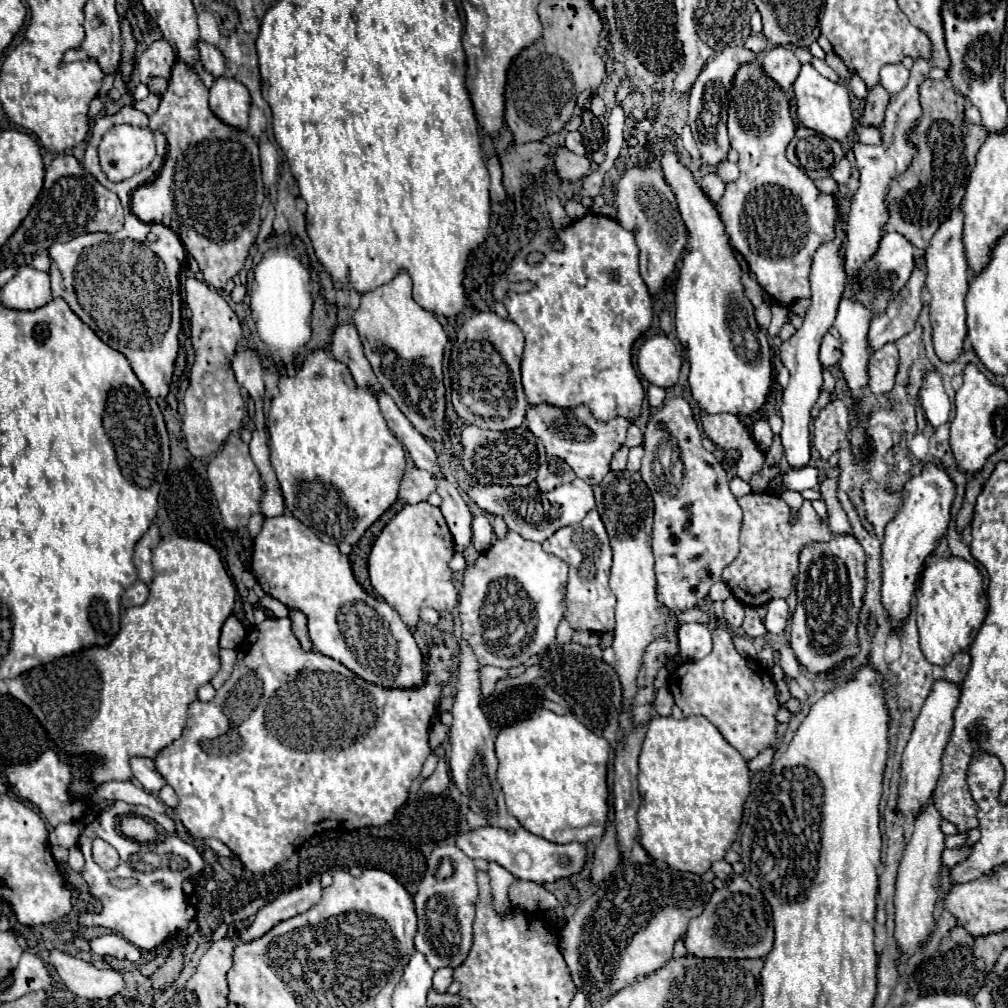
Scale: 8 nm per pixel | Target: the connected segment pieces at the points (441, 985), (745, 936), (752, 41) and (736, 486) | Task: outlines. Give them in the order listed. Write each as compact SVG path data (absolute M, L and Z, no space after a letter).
M448 967L438 969L434 973L434 985L432 985L432 989L438 991L438 993L444 993L450 983L452 983L452 969L448 969Z
M732 875L726 879L722 889L716 889L704 907L704 911L694 917L688 925L686 947L690 955L696 957L720 957L720 959L764 959L774 945L774 925L772 909L764 895L754 889L742 875Z
M750 35L746 39L744 47L750 49L750 51L754 51L754 53L762 53L762 51L768 49L768 41L762 35Z
M734 477L734 479L730 481L730 491L732 491L736 497L744 497L744 495L748 495L752 489L750 489L750 485L748 485L746 481L742 481L740 477Z

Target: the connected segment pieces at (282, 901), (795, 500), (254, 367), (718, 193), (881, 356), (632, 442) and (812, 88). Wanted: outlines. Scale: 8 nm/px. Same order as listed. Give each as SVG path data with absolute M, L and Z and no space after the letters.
M312 879L310 883L304 883L302 887L296 887L288 893L282 893L278 899L274 899L272 903L264 905L254 923L240 935L242 941L252 941L262 937L264 933L268 933L276 923L290 919L298 913L304 913L306 909L310 909L312 905L316 905L322 897L322 885L320 881Z
M770 483L768 489L770 489L770 491L778 491L778 489L780 489L780 491L778 491L780 497L782 497L792 509L796 509L796 511L792 511L794 515L798 513L798 509L800 509L800 505L802 505L802 501L804 501L798 491L790 491L790 489L784 489L784 485L774 485L774 483Z
M252 349L238 351L232 369L236 373L238 383L250 393L250 397L256 401L256 415L262 419L262 403L264 403L264 365L260 361L260 355Z
M710 173L710 175L702 177L700 185L710 195L712 201L718 201L724 195L724 189L726 189L726 183L722 181L722 177L718 173Z
M888 343L876 349L870 357L870 381L872 393L882 395L894 387L894 377L898 371L898 349L894 343Z
M632 423L630 425L630 429L628 429L628 433L626 433L626 447L636 447L636 445L642 445L642 431Z
M810 63L802 65L798 79L794 81L794 95L796 95L796 111L798 119L804 127L822 133L830 139L842 141L854 127L854 117L852 117L852 101L850 101L850 91L842 83L834 83L826 77L822 77Z

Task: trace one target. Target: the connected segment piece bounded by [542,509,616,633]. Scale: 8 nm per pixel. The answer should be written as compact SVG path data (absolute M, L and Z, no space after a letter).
M592 509L580 523L558 529L550 539L542 543L546 553L560 557L568 565L568 585L566 585L566 613L564 619L576 631L606 633L614 631L614 605L616 597L610 591L608 575L612 565L612 549L608 543L608 533L596 509Z

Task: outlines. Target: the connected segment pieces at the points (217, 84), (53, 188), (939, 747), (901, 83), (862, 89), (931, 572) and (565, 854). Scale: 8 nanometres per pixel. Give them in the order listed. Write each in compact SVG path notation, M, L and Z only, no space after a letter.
M218 77L210 89L210 109L226 125L244 131L248 127L250 93L240 81Z
M60 155L46 169L42 193L38 195L34 207L30 209L28 217L22 221L18 231L2 247L2 251L6 251L4 255L6 257L10 255L12 259L18 255L24 255L28 259L40 249L48 249L58 239L58 235L60 241L70 241L80 233L92 233L92 231L114 233L120 231L122 225L124 225L124 211L116 193L108 191L90 173L86 173L84 167L76 161L76 157Z
M936 679L932 685L932 691L914 723L914 731L912 737L904 749L902 755L902 777L900 777L900 805L898 811L902 815L918 815L924 805L928 803L938 775L940 775L940 759L944 753L944 747L948 743L948 737L952 733L952 713L958 705L960 699L960 685L946 681L946 679Z
M902 63L884 65L880 71L880 83L888 93L900 93L908 83L908 69Z
M852 73L852 79L850 79L850 89L852 89L852 93L858 97L858 99L865 99L868 91L863 80L856 75L856 73Z
M928 557L916 589L916 619L920 631L920 647L926 659L946 667L958 651L966 651L974 635L986 619L986 593L982 573L974 563L962 557Z
M480 827L472 829L470 833L458 835L456 845L472 859L480 857L486 861L496 861L504 869L508 869L518 879L528 879L534 883L554 883L558 879L566 879L572 875L578 875L586 865L586 845L584 843L568 843L568 845L556 845L542 837L536 837L528 833L526 829L500 829L500 827Z

